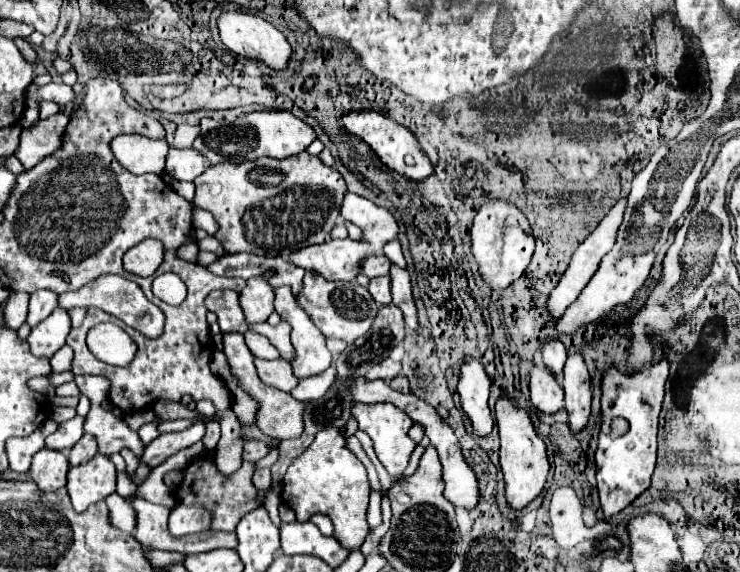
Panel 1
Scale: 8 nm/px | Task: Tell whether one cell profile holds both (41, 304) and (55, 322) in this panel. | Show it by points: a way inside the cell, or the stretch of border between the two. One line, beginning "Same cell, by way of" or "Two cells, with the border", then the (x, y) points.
Two cells, with the border (32, 327), (38, 326), (57, 308)

